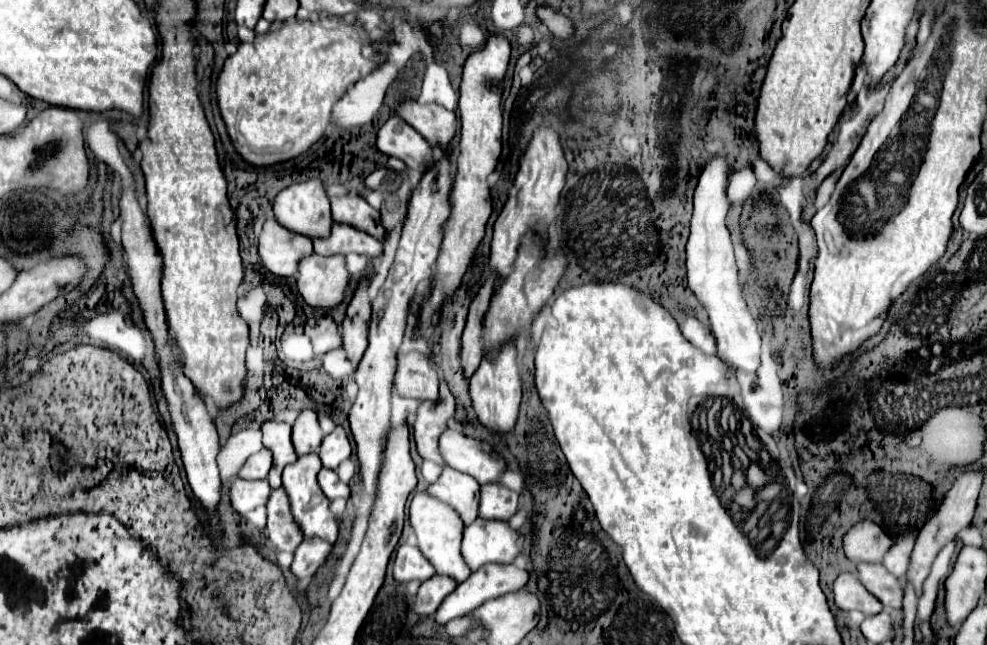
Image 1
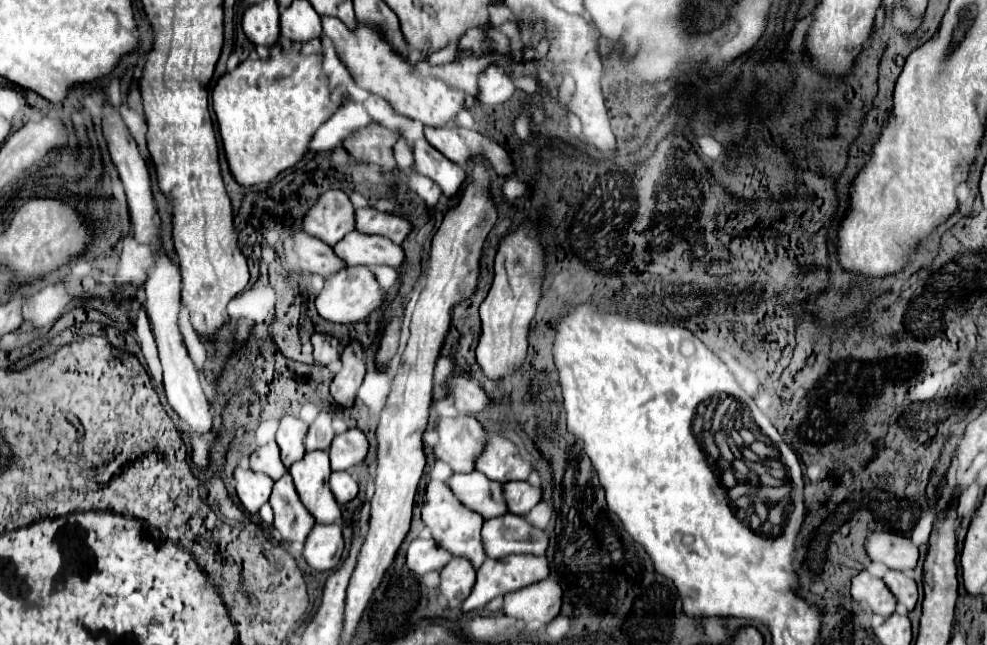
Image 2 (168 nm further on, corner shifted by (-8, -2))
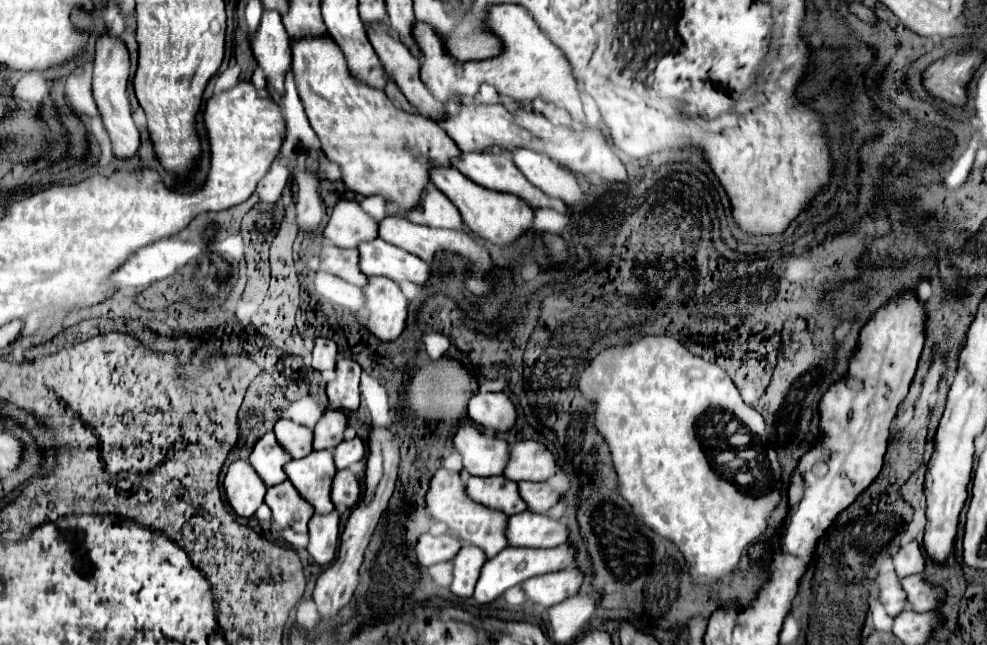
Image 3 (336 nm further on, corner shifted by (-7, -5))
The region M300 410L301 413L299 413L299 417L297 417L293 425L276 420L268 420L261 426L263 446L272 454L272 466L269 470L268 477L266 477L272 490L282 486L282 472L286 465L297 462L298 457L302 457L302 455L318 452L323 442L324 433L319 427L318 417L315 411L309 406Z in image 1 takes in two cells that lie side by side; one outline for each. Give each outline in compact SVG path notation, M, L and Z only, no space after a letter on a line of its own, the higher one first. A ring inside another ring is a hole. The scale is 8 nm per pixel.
M309 406L300 410L299 417L292 425L292 443L298 457L318 452L324 438L315 411Z
M268 420L261 426L264 448L272 454L272 466L266 480L272 490L282 486L282 472L284 467L297 462L298 456L292 443L292 425Z

